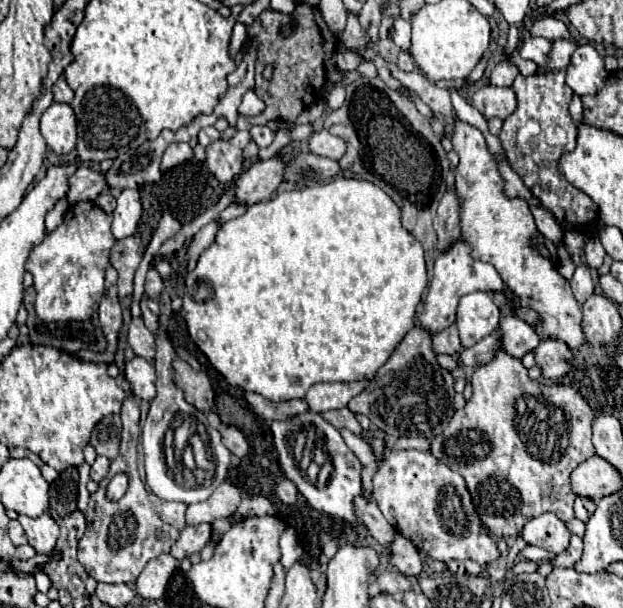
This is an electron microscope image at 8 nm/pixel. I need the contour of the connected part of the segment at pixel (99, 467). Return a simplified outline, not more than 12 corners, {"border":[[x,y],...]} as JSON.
{"border":[[97,457],[91,465],[91,479],[99,483],[109,471],[109,459]]}

